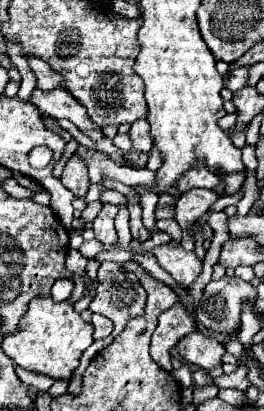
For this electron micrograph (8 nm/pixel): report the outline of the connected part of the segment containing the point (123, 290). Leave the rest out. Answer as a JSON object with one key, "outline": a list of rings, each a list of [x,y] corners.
{"outline":[[[103,261],[99,267],[97,297],[91,301],[89,309],[107,315],[115,323],[111,335],[117,337],[123,325],[143,311],[145,299],[147,293],[135,273],[125,273],[121,263]]]}

